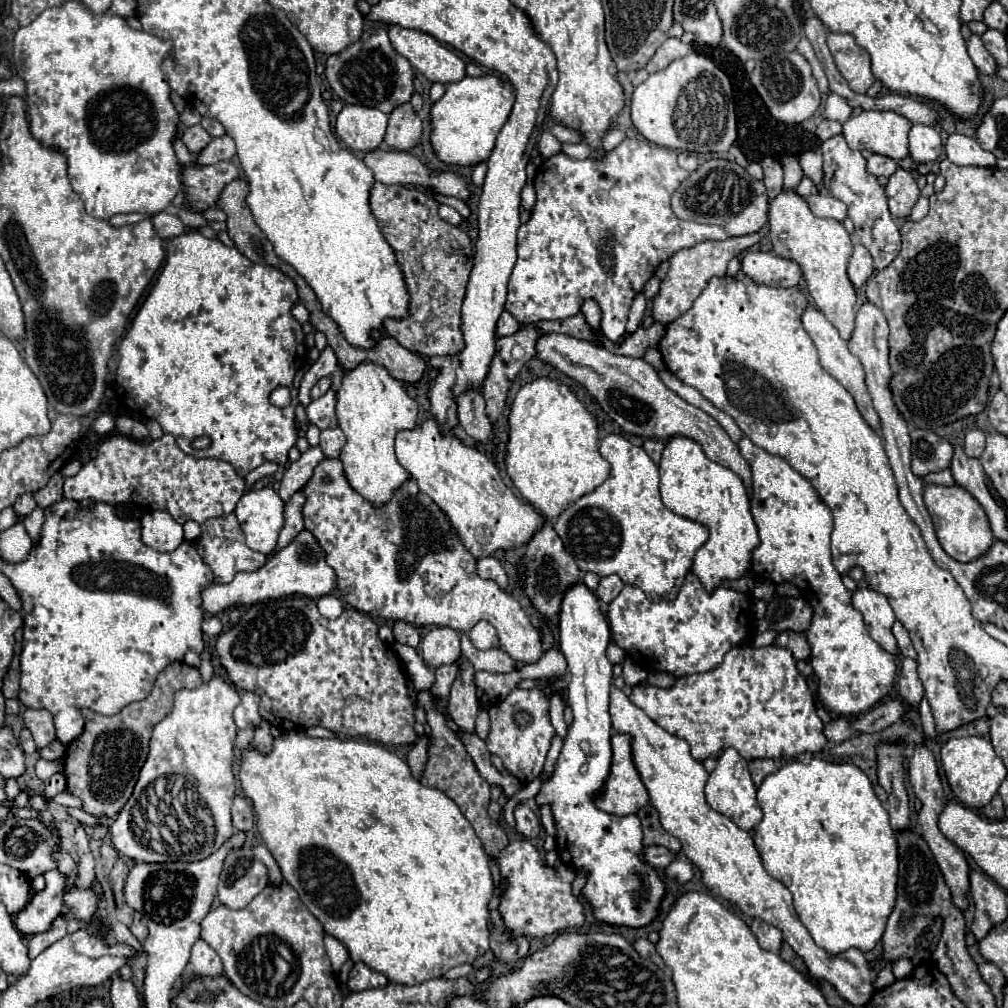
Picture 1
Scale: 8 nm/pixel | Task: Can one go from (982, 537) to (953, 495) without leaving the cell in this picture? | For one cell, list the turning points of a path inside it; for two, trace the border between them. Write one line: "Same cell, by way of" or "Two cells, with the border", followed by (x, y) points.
Same cell, by way of (968, 535), (966, 515)

